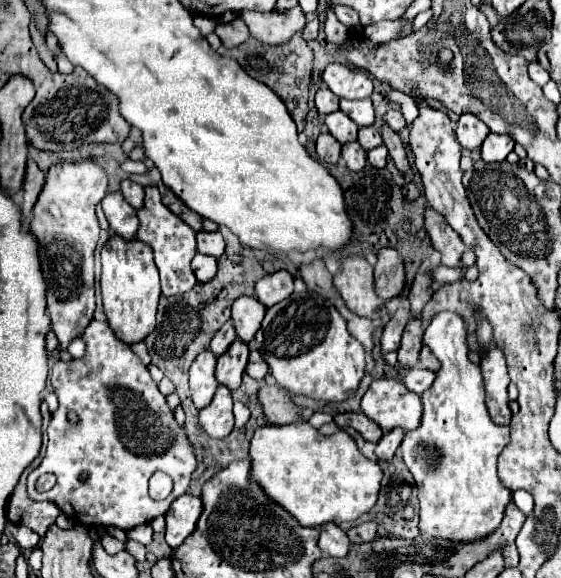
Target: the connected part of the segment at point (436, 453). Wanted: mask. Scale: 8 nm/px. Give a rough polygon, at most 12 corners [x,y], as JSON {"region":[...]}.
{"region":[[460,313],[424,343],[442,363],[400,451],[420,531],[494,531],[512,491],[496,461],[510,427],[484,405]]}

